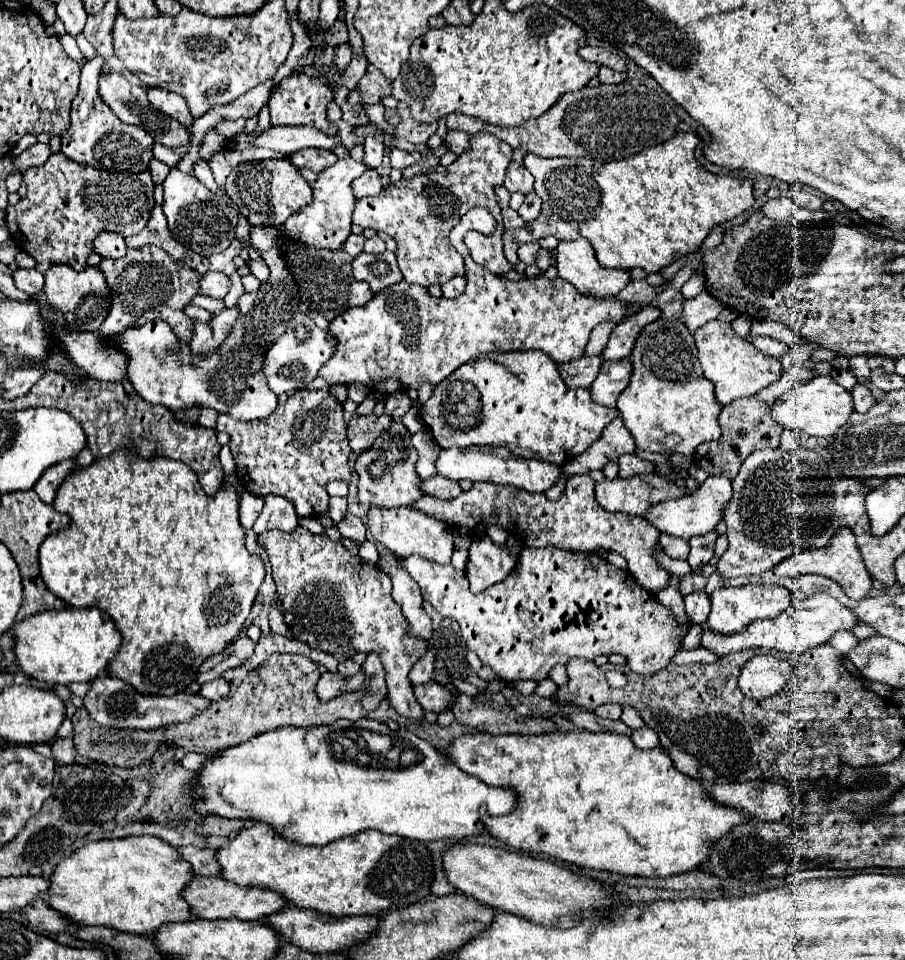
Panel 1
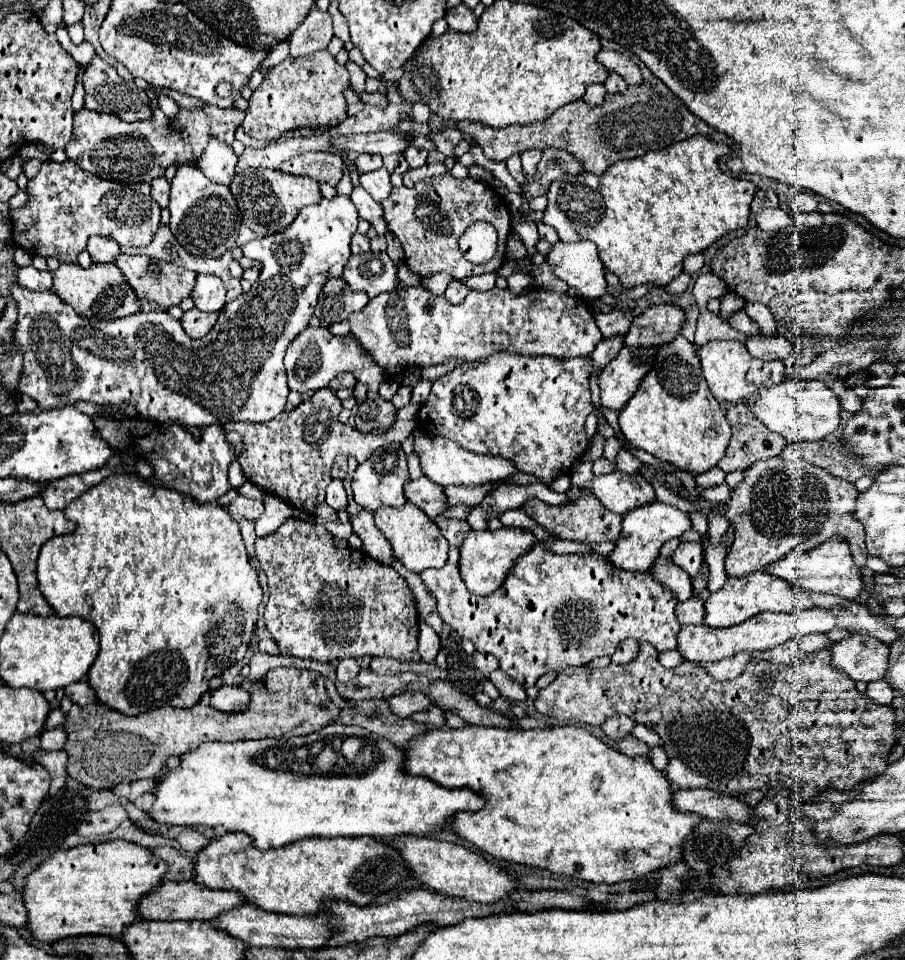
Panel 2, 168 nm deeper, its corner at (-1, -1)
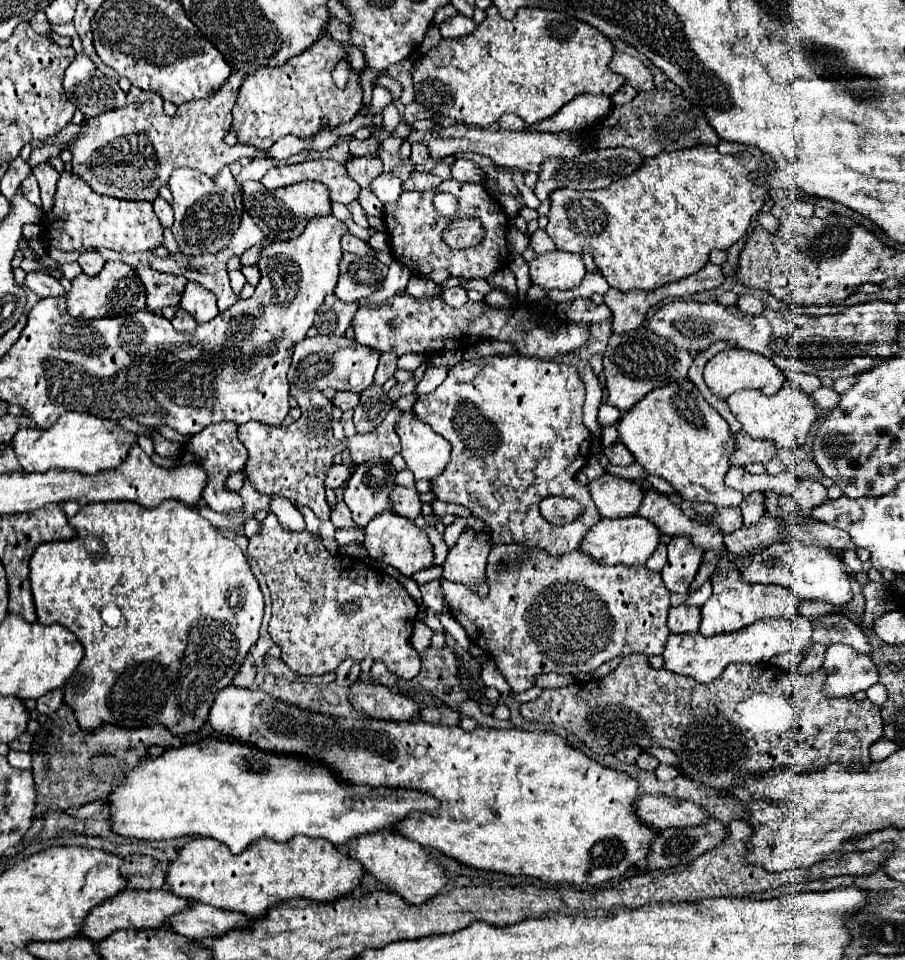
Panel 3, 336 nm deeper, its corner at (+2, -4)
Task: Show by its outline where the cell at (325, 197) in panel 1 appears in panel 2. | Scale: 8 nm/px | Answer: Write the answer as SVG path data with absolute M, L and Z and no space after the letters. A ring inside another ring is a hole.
M336 193L332 199L302 207L282 233L246 243L242 253L244 257L262 263L260 277L250 293L224 305L218 323L202 339L190 339L180 321L164 311L152 311L148 315L136 313L116 321L80 319L72 307L56 299L54 291L32 293L14 283L10 287L10 297L18 305L16 339L20 339L20 351L24 351L24 379L20 379L20 391L36 399L42 409L58 409L82 399L104 407L132 403L142 417L160 423L168 419L174 419L180 425L222 425L228 421L266 423L282 413L286 405L288 385L282 365L284 351L296 333L308 325L324 281L342 275L342 269L352 255L350 239L356 233L356 225L358 211L354 203L348 195Z

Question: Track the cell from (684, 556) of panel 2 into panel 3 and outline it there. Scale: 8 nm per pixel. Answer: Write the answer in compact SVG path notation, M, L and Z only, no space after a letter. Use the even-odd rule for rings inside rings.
M673 536L667 550L669 550L669 556L667 556L665 568L661 570L661 578L669 592L687 594L701 566L705 550L701 546L695 546L685 536Z

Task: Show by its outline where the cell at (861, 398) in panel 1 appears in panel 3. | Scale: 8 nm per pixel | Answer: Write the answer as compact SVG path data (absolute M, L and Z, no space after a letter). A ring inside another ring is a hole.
M825 386L817 388L817 390L811 394L811 398L815 400L817 408L821 408L823 412L829 410L829 406L837 406L837 392L833 392L831 388L825 388Z

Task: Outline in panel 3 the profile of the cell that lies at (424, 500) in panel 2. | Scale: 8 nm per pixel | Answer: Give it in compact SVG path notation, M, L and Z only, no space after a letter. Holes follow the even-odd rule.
M395 484L391 490L391 504L393 504L395 514L409 518L409 520L415 520L421 512L419 492L415 488L405 488L405 486Z

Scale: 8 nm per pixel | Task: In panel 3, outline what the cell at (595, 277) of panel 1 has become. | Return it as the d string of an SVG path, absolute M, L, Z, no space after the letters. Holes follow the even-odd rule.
M547 252L529 262L531 284L537 284L545 290L571 290L581 284L585 276L583 258L569 252Z

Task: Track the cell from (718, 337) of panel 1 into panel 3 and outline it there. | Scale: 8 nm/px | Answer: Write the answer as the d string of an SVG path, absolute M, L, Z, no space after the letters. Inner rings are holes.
M729 348L729 350L715 354L705 364L703 378L705 378L705 384L713 390L713 394L723 398L723 400L729 398L729 394L743 390L743 388L755 388L755 390L761 390L763 394L771 396L771 394L777 394L781 390L783 380L785 380L783 372L769 358L765 358L761 354L753 354L749 350L741 350L741 348Z

